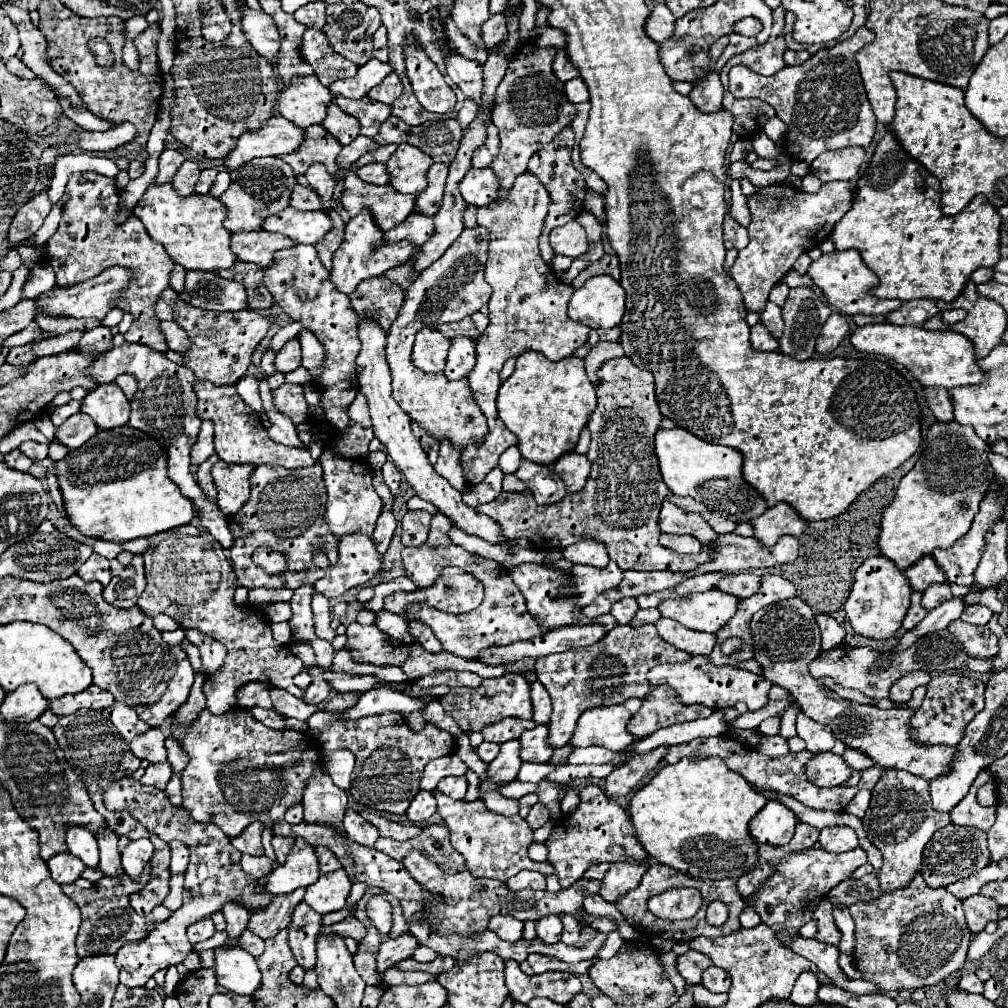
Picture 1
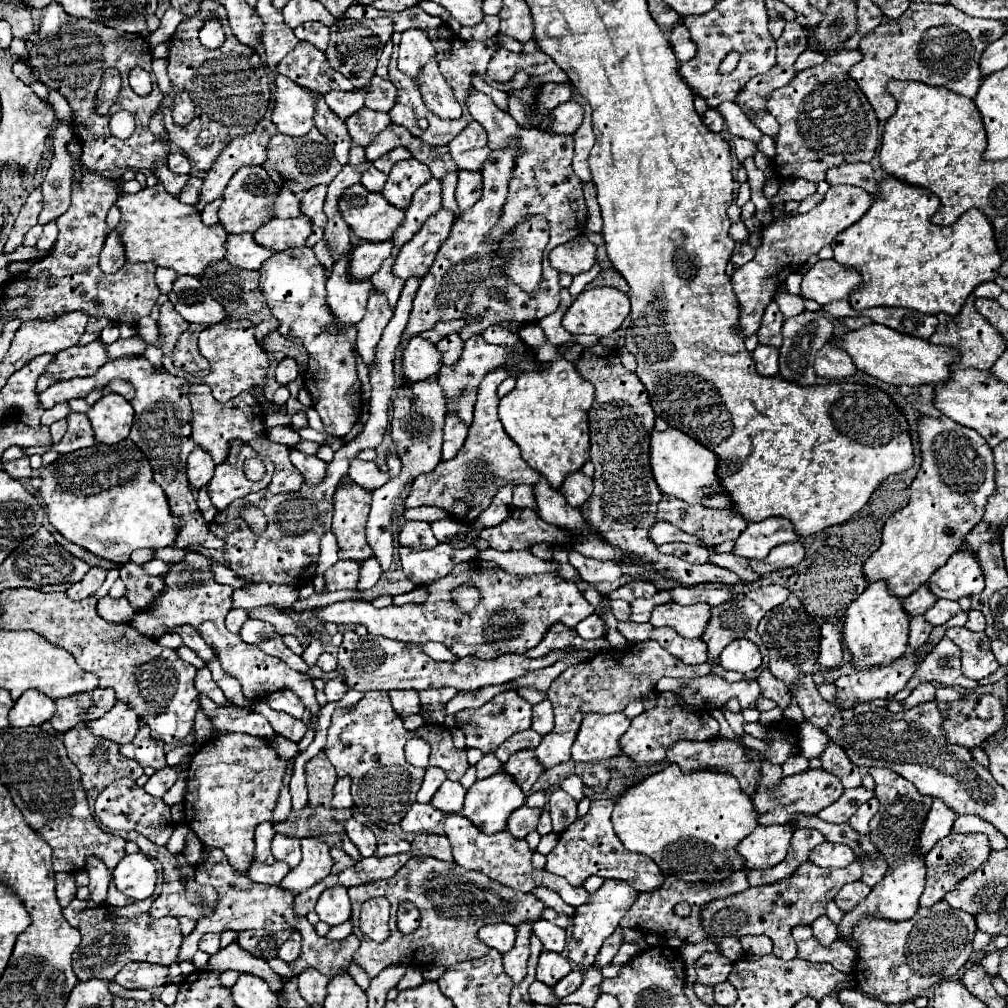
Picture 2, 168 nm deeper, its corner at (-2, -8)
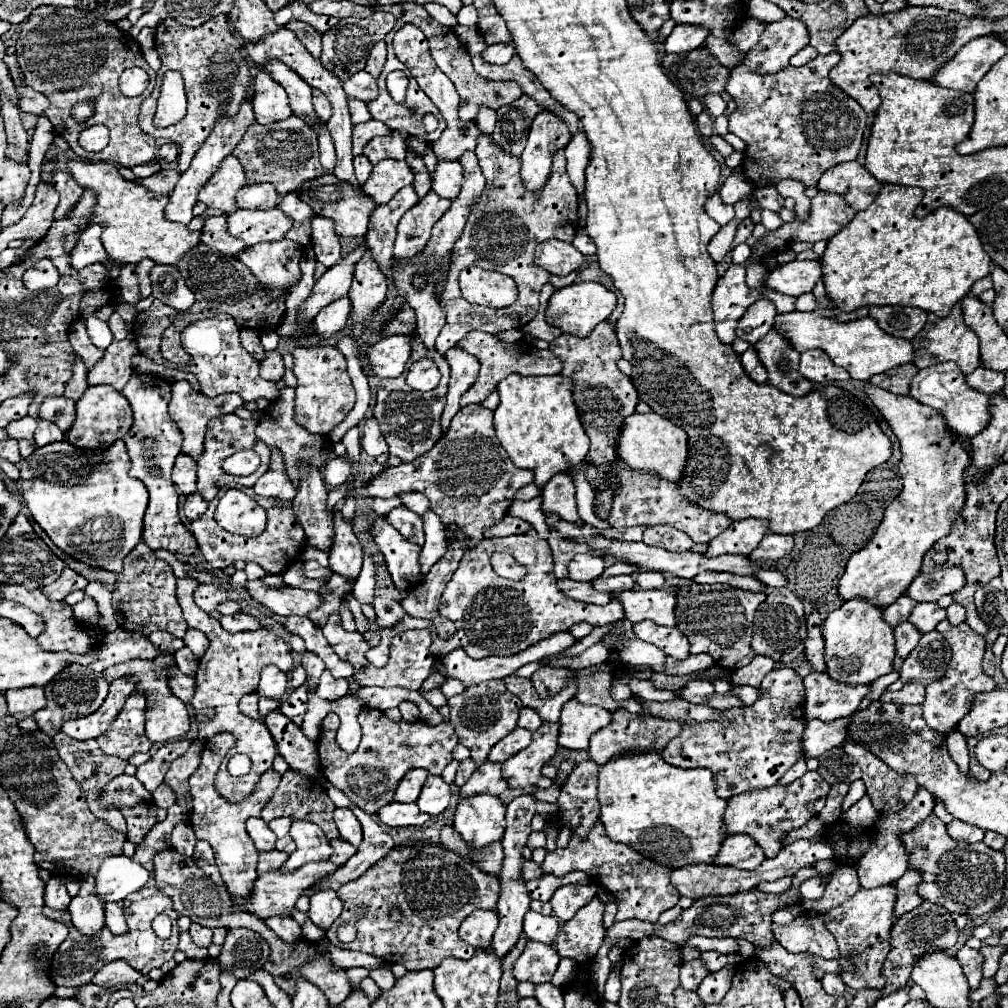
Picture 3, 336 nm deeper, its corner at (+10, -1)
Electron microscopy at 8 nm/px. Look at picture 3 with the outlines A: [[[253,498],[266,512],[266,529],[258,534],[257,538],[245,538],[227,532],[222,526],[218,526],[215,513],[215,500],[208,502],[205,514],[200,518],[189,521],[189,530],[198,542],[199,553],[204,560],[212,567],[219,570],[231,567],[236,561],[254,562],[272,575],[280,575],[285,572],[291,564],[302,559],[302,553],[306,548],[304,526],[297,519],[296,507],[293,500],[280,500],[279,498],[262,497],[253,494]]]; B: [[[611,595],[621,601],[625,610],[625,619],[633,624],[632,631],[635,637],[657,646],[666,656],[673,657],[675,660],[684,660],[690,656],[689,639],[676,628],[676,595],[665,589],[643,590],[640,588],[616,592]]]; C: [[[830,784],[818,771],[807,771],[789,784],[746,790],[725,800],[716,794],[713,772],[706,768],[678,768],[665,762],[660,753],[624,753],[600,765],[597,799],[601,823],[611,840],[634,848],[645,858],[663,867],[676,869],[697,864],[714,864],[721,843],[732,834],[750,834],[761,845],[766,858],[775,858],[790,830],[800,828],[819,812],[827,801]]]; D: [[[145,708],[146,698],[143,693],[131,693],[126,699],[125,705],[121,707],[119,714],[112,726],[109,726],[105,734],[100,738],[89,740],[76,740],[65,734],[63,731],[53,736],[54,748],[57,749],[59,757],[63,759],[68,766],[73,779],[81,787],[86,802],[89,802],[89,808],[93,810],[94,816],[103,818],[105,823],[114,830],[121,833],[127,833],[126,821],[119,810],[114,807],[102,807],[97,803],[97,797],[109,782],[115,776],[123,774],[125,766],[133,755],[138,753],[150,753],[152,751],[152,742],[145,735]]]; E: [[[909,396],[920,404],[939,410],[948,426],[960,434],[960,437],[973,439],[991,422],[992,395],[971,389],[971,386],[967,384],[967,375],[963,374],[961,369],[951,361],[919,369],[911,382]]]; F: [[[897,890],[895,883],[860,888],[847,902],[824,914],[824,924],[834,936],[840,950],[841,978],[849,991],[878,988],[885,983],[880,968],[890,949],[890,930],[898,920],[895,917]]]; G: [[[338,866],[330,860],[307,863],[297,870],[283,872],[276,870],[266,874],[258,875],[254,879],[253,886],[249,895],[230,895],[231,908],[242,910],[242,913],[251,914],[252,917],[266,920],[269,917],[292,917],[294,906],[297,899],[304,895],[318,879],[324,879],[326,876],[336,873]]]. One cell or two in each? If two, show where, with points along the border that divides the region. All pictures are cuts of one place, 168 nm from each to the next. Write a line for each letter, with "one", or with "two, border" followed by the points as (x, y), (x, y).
A: one
B: two, border (633, 624), (636, 621), (650, 619), (660, 625), (675, 627)
C: two, border (728, 800), (722, 815), (727, 836)
D: two, border (96, 739), (96, 744), (102, 751), (117, 755), (127, 761)
E: one
F: one
G: one

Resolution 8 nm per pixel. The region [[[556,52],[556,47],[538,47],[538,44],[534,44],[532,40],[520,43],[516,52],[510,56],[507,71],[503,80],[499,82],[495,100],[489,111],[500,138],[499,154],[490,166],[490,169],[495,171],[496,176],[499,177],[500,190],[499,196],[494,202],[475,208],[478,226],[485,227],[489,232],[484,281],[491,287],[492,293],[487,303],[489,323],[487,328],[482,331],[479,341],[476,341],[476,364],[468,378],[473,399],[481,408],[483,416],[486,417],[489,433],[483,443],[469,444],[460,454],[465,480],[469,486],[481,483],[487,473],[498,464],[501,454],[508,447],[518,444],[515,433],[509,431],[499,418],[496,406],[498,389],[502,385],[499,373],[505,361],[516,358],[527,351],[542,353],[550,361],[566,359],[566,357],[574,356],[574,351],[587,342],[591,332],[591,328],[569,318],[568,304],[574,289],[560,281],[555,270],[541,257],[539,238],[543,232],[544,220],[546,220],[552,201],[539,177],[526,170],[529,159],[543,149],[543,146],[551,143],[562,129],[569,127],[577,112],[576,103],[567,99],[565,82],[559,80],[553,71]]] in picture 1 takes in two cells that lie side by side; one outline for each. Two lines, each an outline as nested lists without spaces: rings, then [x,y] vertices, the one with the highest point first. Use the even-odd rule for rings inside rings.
[[[532,40],[519,44],[516,52],[510,56],[508,68],[496,89],[496,97],[490,108],[489,114],[494,125],[499,131],[500,151],[496,159],[492,161],[490,169],[495,171],[500,180],[498,200],[507,196],[508,190],[514,184],[515,178],[528,167],[528,162],[543,146],[548,145],[558,136],[558,133],[569,127],[576,115],[576,103],[567,99],[565,82],[559,80],[553,71],[553,61],[556,56],[556,47],[538,47]]]
[[[525,170],[525,173],[515,178],[514,184],[508,190],[507,196],[502,200],[494,200],[489,205],[476,208],[477,224],[485,227],[489,232],[487,261],[484,270],[484,281],[492,289],[491,298],[487,303],[489,308],[487,328],[482,331],[481,338],[476,341],[476,364],[469,375],[469,386],[472,391],[473,399],[481,408],[483,416],[489,426],[487,439],[481,444],[469,444],[460,454],[461,465],[464,470],[465,480],[469,486],[478,485],[498,464],[501,454],[508,447],[518,444],[515,433],[509,431],[503,424],[496,406],[496,398],[499,386],[502,385],[499,373],[510,358],[516,358],[521,353],[527,351],[539,352],[550,361],[560,361],[566,357],[574,356],[574,351],[585,344],[591,328],[569,318],[568,304],[574,289],[570,285],[560,281],[550,264],[545,263],[541,257],[539,238],[544,228],[544,220],[548,213],[548,208],[552,204],[549,192],[544,189],[539,177]]]

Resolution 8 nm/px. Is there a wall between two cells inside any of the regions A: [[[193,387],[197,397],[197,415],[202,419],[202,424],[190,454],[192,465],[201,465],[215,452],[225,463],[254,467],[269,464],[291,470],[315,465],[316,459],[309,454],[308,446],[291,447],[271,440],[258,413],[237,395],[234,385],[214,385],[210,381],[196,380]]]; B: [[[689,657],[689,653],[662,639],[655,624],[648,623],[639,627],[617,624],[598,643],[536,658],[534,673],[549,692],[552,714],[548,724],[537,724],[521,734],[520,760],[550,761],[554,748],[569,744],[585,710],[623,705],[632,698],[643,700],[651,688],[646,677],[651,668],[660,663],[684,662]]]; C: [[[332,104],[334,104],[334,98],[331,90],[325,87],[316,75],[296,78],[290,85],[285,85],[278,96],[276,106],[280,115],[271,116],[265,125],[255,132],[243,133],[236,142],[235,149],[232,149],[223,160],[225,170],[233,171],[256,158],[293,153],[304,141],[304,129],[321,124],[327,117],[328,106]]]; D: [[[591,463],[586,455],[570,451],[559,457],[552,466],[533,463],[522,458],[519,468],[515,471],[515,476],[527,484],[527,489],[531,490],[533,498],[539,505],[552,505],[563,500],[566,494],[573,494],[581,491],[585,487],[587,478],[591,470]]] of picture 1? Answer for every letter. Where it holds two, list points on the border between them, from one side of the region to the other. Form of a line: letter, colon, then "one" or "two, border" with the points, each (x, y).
A: two, border (202, 420), (208, 419), (213, 425), (215, 451)
B: two, border (548, 724), (549, 731), (546, 742), (553, 748)
C: two, border (280, 115), (292, 122), (303, 129)
D: two, border (552, 466), (552, 470), (562, 481), (566, 493)

